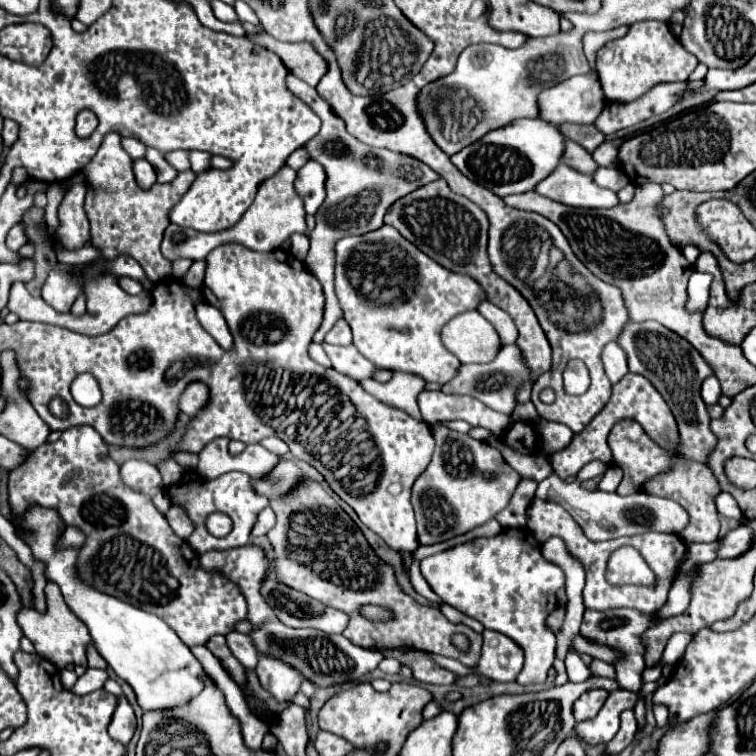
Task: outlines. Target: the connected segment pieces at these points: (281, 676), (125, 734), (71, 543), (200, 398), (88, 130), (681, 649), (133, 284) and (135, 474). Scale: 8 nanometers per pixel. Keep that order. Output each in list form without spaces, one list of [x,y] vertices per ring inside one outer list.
[[[259,653],[259,663],[255,671],[261,685],[277,701],[291,701],[299,691],[299,685],[303,679],[303,675],[295,667],[287,665],[285,661],[279,661],[273,655],[263,655],[263,653]]]
[[[121,695],[121,697],[119,697],[119,703],[117,703],[117,709],[115,709],[115,713],[113,713],[113,719],[111,719],[111,723],[109,723],[109,735],[111,735],[115,741],[127,745],[127,743],[131,741],[133,733],[135,733],[135,727],[137,727],[137,723],[135,723],[133,707],[131,707],[129,701],[125,699],[125,695]]]
[[[67,527],[59,545],[61,547],[81,547],[85,543],[85,533],[79,531],[77,527]]]
[[[189,383],[179,397],[179,411],[195,415],[209,399],[209,389],[203,383]]]
[[[85,109],[76,117],[75,133],[80,138],[89,137],[98,125],[98,119],[94,113]]]
[[[673,633],[665,651],[663,651],[663,657],[661,657],[661,663],[665,665],[675,665],[681,657],[683,657],[687,645],[691,641],[691,635],[689,633]]]
[[[119,277],[119,287],[129,295],[139,295],[143,291],[143,285],[131,277]]]
[[[141,459],[125,461],[121,465],[121,477],[123,477],[125,485],[139,489],[139,493],[147,493],[149,497],[153,497],[155,493],[159,493],[163,489],[161,473],[157,471],[157,467],[147,461],[141,461]]]

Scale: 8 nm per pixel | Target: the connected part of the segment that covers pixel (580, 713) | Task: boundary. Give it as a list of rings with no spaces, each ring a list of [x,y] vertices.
[[[591,689],[586,691],[575,701],[573,705],[573,713],[575,713],[575,719],[577,721],[583,721],[583,719],[591,719],[599,713],[599,709],[603,707],[605,699],[607,699],[607,691],[605,689]]]

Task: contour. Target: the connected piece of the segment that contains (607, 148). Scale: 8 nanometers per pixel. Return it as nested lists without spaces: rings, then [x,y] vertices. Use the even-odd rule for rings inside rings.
[[[617,139],[617,149],[615,149],[615,141],[605,141],[599,149],[593,151],[595,161],[597,161],[601,167],[619,167],[617,153],[619,153],[619,145],[621,145],[621,143],[623,143],[623,139]]]

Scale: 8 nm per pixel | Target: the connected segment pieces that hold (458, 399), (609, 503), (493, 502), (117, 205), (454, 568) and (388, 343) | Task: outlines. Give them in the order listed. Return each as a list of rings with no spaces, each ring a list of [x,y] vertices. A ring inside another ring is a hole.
[[[423,391],[419,395],[421,417],[427,423],[463,419],[473,427],[489,429],[495,435],[503,435],[513,427],[513,417],[493,411],[471,395],[447,395],[443,391]]]
[[[555,473],[543,479],[537,486],[539,499],[561,503],[569,515],[579,523],[587,539],[591,541],[607,541],[623,535],[637,535],[645,531],[661,531],[661,533],[681,533],[687,523],[689,515],[687,511],[665,497],[655,497],[649,493],[633,493],[627,497],[621,497],[617,493],[605,493],[605,491],[587,491],[579,485],[579,481],[563,481]]]
[[[433,425],[435,453],[421,477],[413,485],[411,503],[417,517],[417,537],[421,545],[433,545],[463,535],[503,511],[519,483],[519,473],[511,469],[501,453],[469,435]]]
[[[107,133],[93,161],[83,169],[87,183],[87,199],[85,211],[91,221],[91,245],[99,249],[103,259],[113,259],[121,253],[129,253],[139,261],[147,279],[151,283],[159,283],[171,277],[171,261],[161,255],[161,239],[167,229],[171,209],[181,201],[181,197],[191,187],[195,173],[185,171],[179,173],[171,183],[155,183],[151,189],[143,191],[133,175],[133,159],[121,147],[119,133]]]
[[[505,529],[495,537],[473,539],[453,549],[425,557],[421,561],[421,575],[447,605],[481,621],[485,629],[505,633],[507,637],[511,637],[515,643],[521,645],[521,649],[525,651],[525,665],[515,679],[519,685],[545,683],[547,671],[555,659],[555,635],[547,629],[545,619],[557,607],[555,591],[563,587],[563,571],[557,565],[551,565],[549,561],[543,559],[539,543],[535,541],[529,529]]]
[[[386,224],[367,235],[343,237],[341,241],[337,241],[335,251],[339,255],[337,259],[339,301],[345,311],[345,321],[351,325],[353,343],[359,347],[359,351],[369,361],[373,361],[383,369],[415,373],[425,381],[437,381],[437,383],[451,381],[457,375],[461,363],[441,343],[441,329],[455,315],[477,309],[479,303],[485,301],[483,287],[469,275],[443,269],[443,265],[427,257],[411,241],[407,241],[401,233],[397,233]],[[349,273],[355,273],[355,285],[351,283]]]

